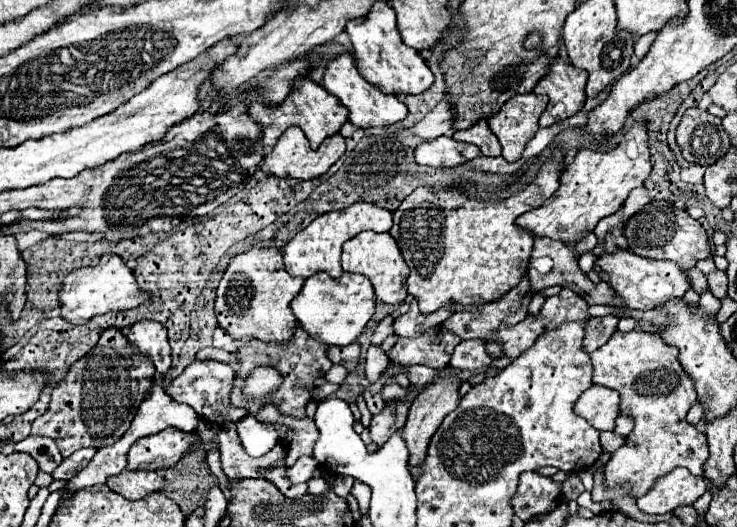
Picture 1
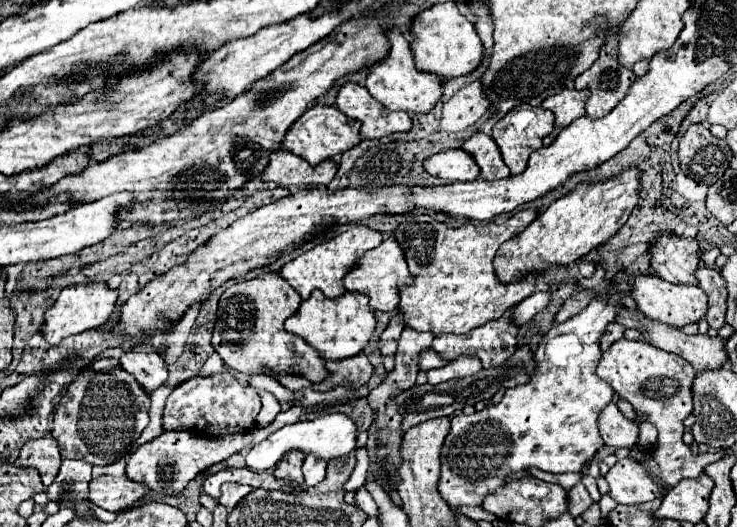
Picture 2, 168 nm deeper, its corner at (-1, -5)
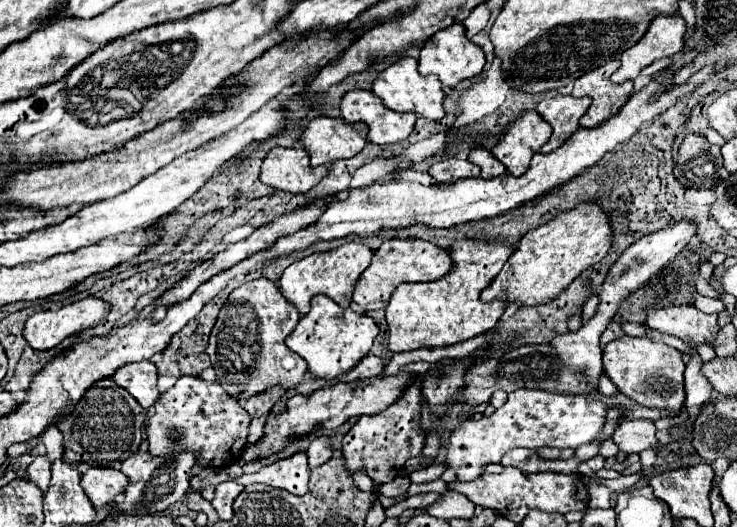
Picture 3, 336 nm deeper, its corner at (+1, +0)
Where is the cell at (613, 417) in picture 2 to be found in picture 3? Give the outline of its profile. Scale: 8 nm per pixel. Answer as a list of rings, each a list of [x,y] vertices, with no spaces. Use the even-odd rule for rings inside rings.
[[[645,419],[621,421],[611,439],[625,453],[641,453],[643,449],[653,449],[653,447],[659,449],[661,447],[661,443],[655,437],[655,425]]]

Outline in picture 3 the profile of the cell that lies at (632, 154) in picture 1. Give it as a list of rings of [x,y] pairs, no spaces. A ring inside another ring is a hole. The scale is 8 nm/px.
[[[581,203],[573,211],[559,213],[547,225],[529,231],[495,277],[495,281],[481,293],[481,301],[489,303],[501,299],[507,303],[519,303],[521,307],[543,305],[559,297],[587,267],[599,263],[611,243],[611,225],[607,213],[593,203]]]

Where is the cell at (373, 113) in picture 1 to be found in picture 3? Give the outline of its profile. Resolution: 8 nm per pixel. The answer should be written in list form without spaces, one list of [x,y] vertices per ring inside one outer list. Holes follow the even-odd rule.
[[[349,91],[341,99],[341,117],[345,123],[367,123],[369,141],[377,145],[407,139],[415,127],[413,113],[395,113],[381,105],[381,99],[369,91]]]

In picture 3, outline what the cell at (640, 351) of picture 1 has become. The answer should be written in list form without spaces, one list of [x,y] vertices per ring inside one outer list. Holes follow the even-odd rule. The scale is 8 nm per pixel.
[[[621,337],[605,345],[603,349],[603,371],[615,383],[619,393],[631,397],[645,407],[661,407],[669,413],[677,413],[685,401],[681,353],[661,341],[651,341],[647,337]]]

